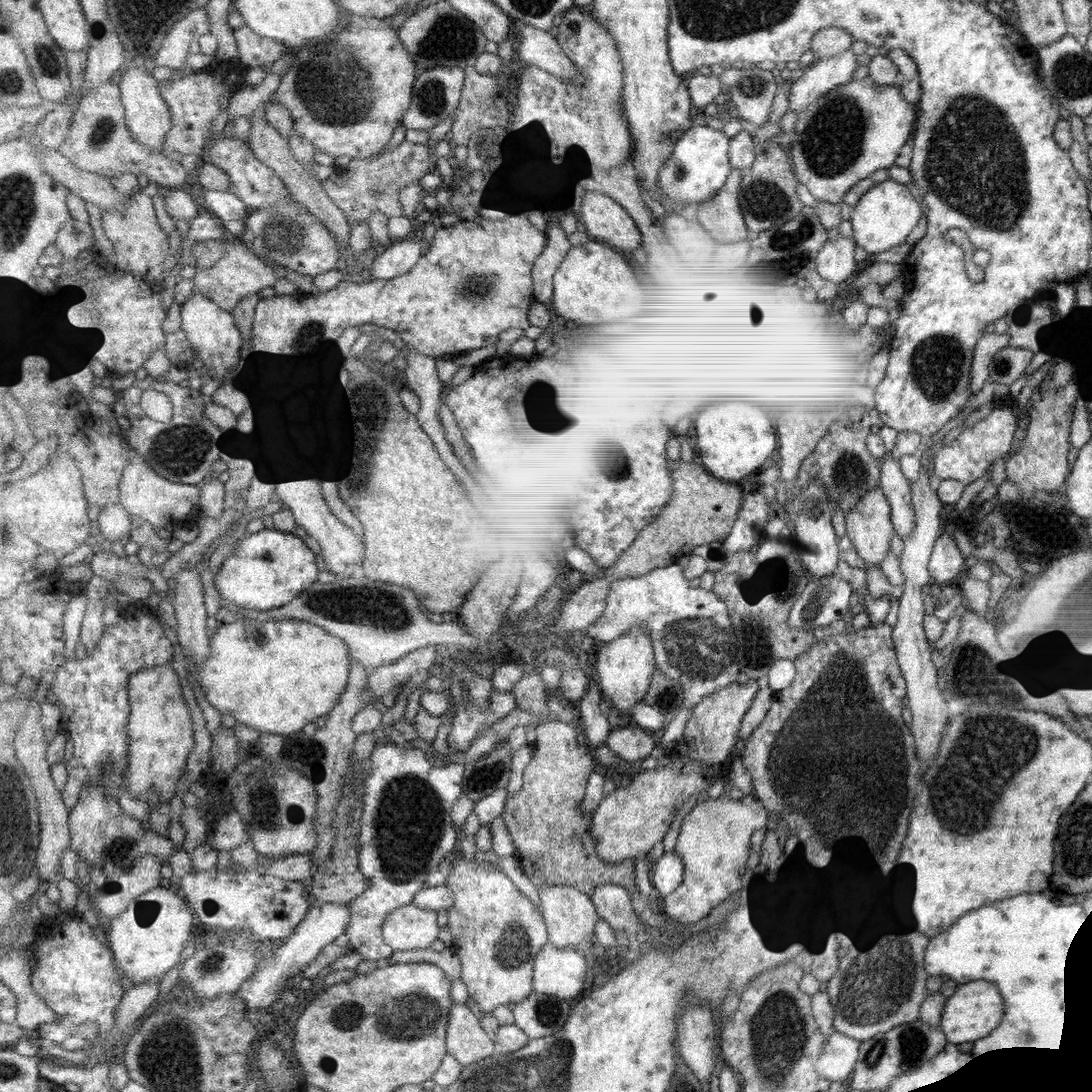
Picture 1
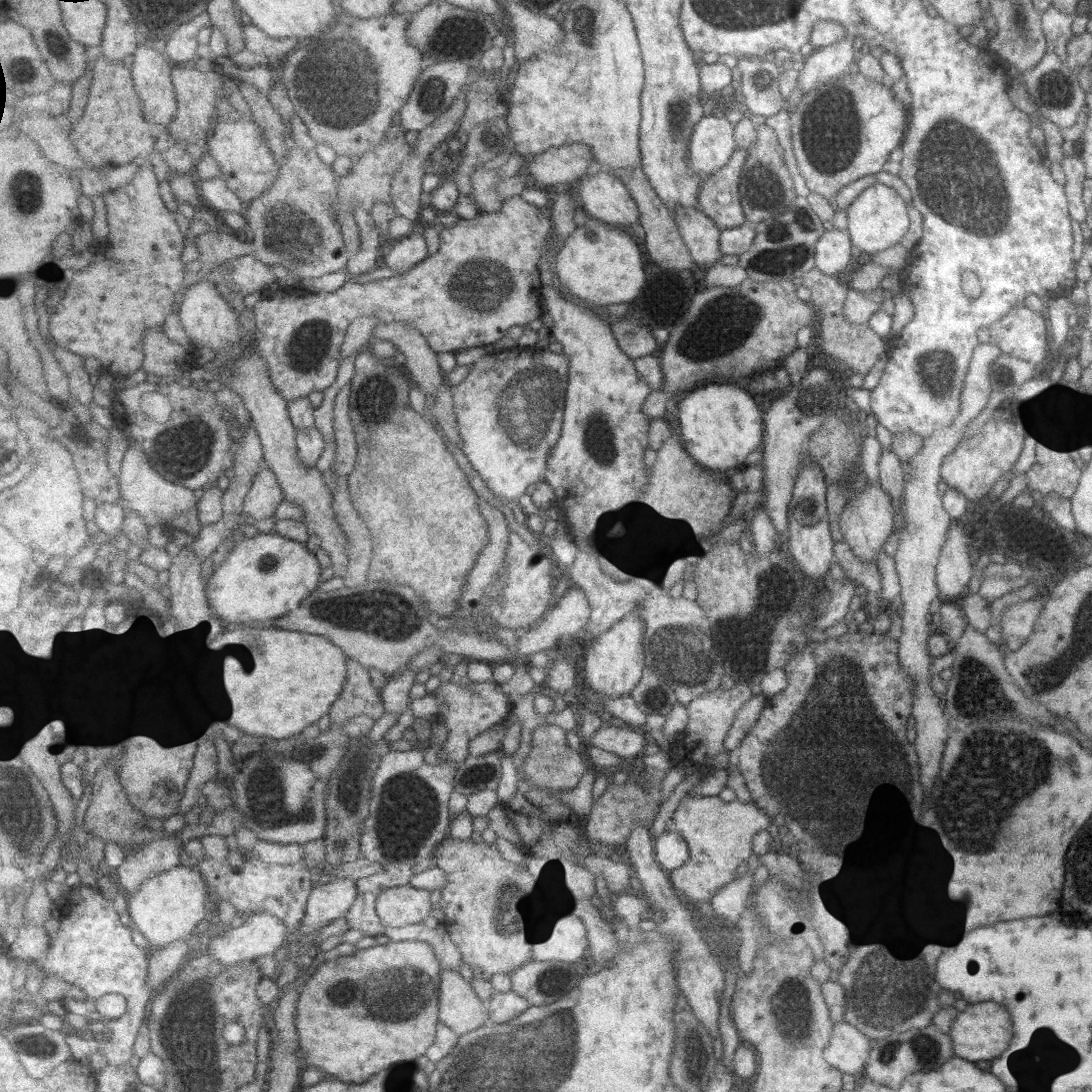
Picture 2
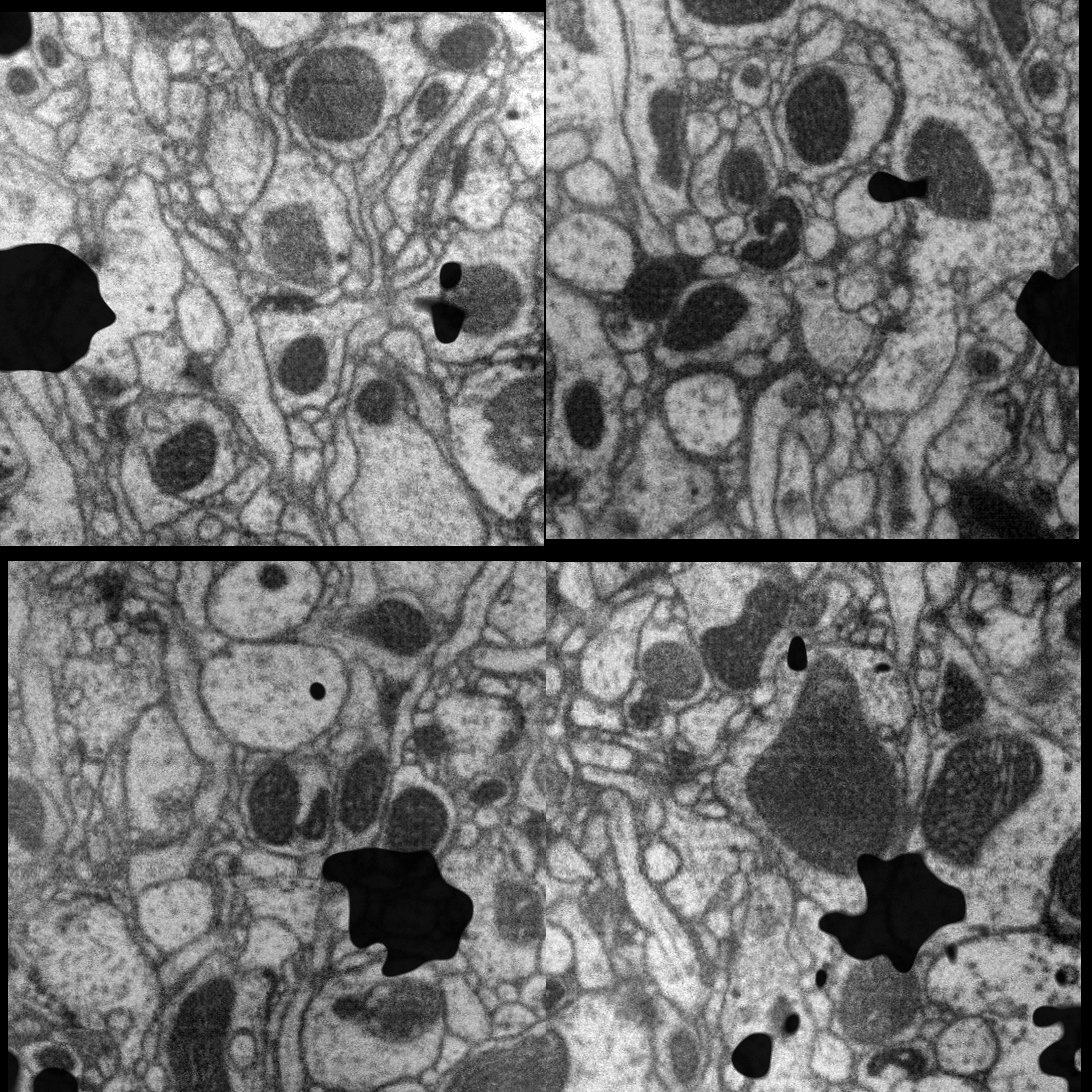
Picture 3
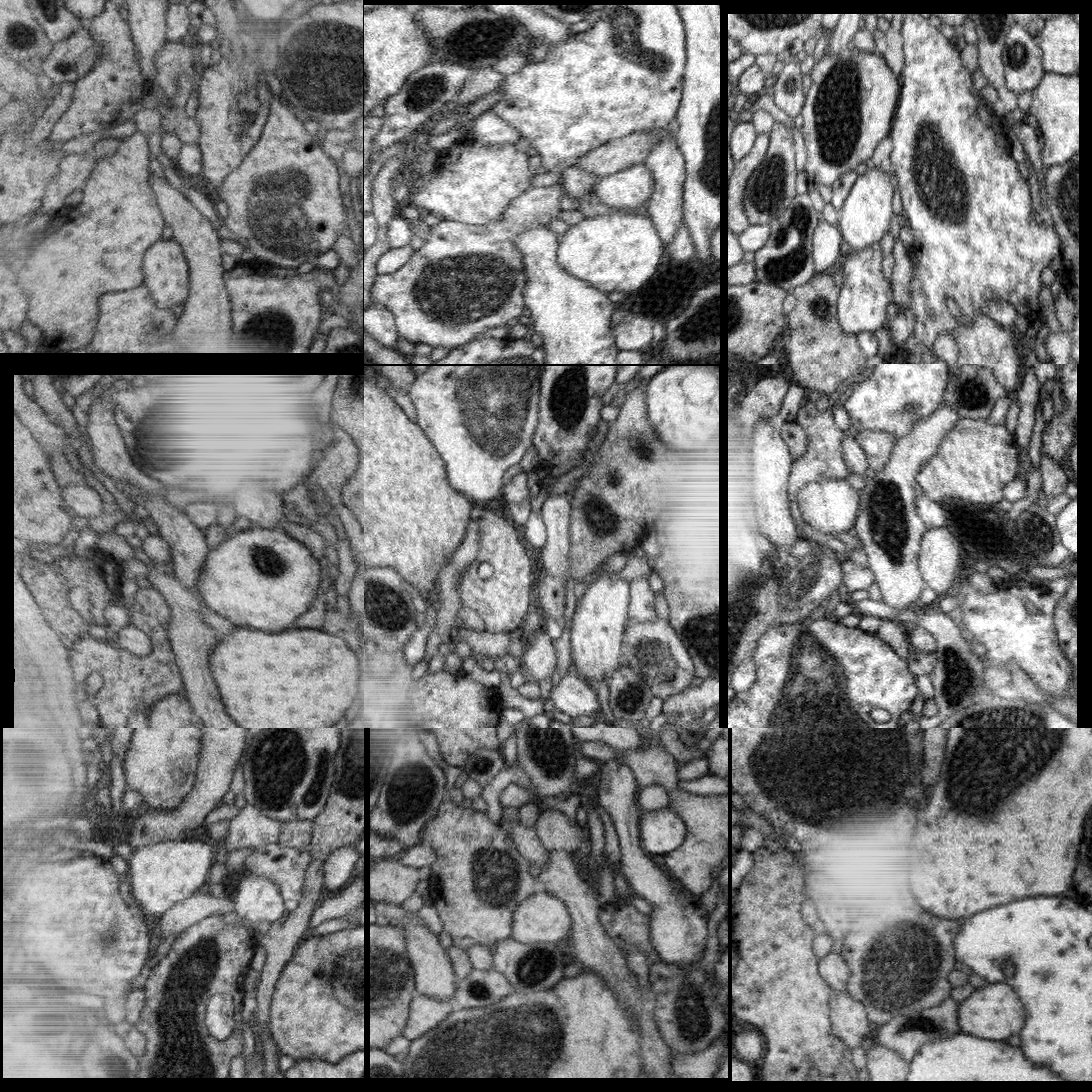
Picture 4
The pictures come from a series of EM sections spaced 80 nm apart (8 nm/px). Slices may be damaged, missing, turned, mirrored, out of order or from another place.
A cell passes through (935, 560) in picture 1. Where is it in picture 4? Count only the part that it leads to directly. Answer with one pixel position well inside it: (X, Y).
(940, 549)

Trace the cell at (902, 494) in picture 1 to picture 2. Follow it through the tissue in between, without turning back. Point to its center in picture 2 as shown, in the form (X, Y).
(891, 476)

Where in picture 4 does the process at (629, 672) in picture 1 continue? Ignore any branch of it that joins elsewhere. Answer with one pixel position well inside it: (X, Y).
(598, 632)

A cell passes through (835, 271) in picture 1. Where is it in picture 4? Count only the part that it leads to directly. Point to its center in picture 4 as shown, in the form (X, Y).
(826, 245)

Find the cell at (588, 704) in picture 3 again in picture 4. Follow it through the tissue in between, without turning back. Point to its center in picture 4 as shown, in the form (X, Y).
(572, 697)

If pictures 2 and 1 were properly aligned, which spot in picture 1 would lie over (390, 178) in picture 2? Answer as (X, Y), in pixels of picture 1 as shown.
(389, 178)

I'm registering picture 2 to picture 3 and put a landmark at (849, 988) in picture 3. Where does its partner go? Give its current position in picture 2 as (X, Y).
(861, 973)

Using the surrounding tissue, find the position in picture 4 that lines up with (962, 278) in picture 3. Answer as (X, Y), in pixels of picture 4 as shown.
(952, 309)

